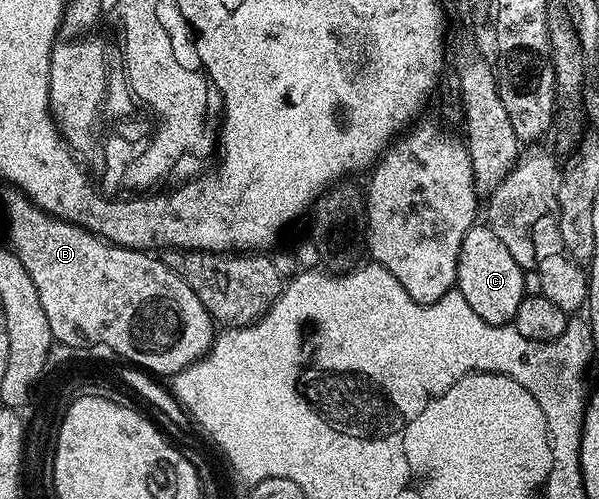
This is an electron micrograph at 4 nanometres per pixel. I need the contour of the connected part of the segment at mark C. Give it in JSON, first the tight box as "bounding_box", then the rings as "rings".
{"bounding_box":[457,223,526,325],"rings":[[[476,223],[464,235],[464,243],[458,256],[457,292],[468,299],[468,307],[484,319],[484,323],[493,325],[509,325],[516,315],[516,307],[520,307],[522,298],[526,296],[524,289],[524,270],[512,259],[508,247],[500,243],[500,235],[490,229],[489,224]]]}

